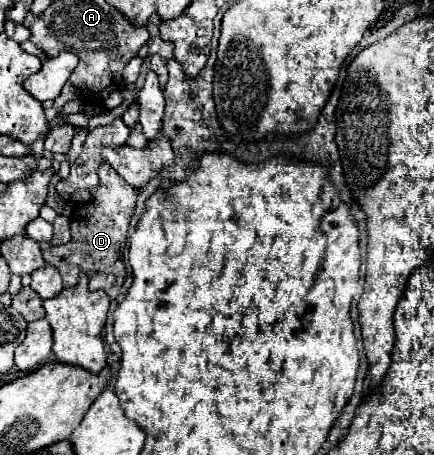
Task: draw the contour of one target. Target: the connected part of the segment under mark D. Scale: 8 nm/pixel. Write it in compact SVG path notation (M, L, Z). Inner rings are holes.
M106 162L100 164L98 174L100 174L100 186L92 190L92 202L72 212L72 218L70 218L72 240L56 248L44 250L44 260L58 268L66 288L76 286L80 280L80 274L86 274L90 280L90 290L102 288L112 300L116 300L126 280L126 266L122 262L122 252L128 238L130 218L134 216L134 204L136 204L138 192L130 184L126 184L116 174L116 170L110 168Z

